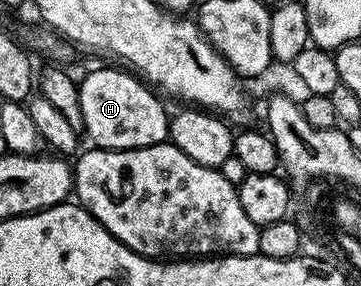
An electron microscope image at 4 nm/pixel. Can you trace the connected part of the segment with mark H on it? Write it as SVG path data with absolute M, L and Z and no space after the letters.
M91 68L79 84L85 136L87 133L94 140L91 142L100 149L139 149L163 144L170 131L170 117L158 102L159 94L133 72L122 69Z

